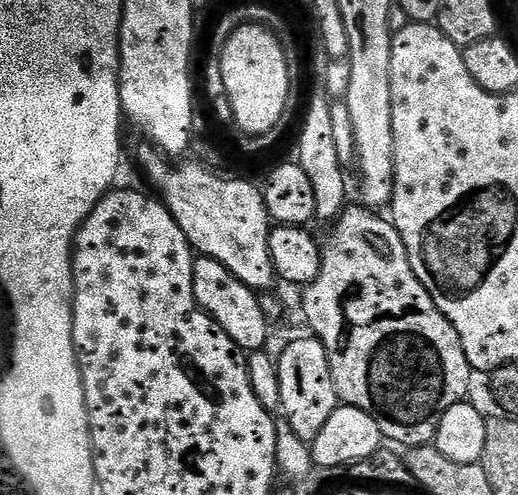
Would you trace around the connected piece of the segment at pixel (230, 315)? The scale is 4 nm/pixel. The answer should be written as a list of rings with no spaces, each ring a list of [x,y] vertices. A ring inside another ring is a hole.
[[[206,257],[196,258],[193,265],[193,293],[199,306],[229,333],[229,337],[244,353],[262,351],[268,346],[267,328],[269,322],[261,313],[258,304],[259,296],[251,288],[244,285],[221,261]]]

